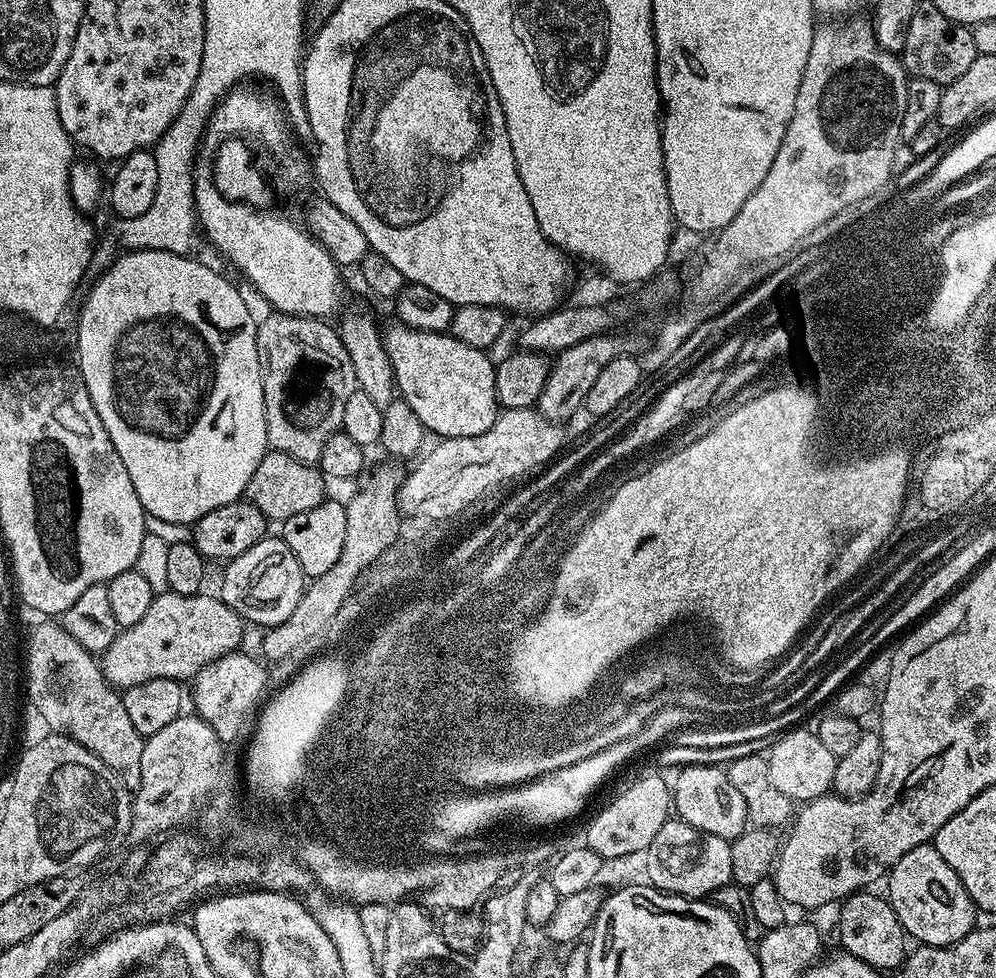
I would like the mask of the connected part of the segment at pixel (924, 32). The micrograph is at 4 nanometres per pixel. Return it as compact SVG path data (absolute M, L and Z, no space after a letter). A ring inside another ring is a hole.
M922 2L914 10L914 18L910 18L910 30L906 30L906 46L902 53L902 63L909 77L930 78L930 82L938 85L952 84L978 55L972 37L972 28L966 24L956 24L942 10L935 8L930 2Z

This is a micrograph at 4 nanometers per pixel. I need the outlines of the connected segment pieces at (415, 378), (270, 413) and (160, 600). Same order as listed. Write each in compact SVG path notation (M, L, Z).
M392 322L389 328L383 329L384 349L392 363L396 375L396 390L399 399L404 400L414 414L418 414L418 422L429 432L437 432L440 438L470 438L474 434L482 434L494 426L498 415L498 401L494 386L494 360L482 348L475 348L462 342L457 336L438 332L419 332L416 328L408 328L399 322Z
M275 310L269 311L269 313L265 320L261 319L256 325L256 345L260 355L260 365L264 367L264 413L266 414L268 446L269 449L282 454L290 454L290 458L294 458L298 462L315 465L322 454L322 446L326 442L326 438L330 438L330 434L339 432L342 429L342 413L344 413L347 400L350 399L350 394L358 391L356 379L354 378L354 365L350 363L350 354L346 354L346 346L342 346L339 331L333 325L331 328L327 319L315 316L295 316L294 314L286 314Z
M161 592L153 600L142 622L123 629L102 653L102 667L108 683L117 690L133 688L154 678L187 681L218 658L241 647L246 621L225 604L219 595L183 596Z

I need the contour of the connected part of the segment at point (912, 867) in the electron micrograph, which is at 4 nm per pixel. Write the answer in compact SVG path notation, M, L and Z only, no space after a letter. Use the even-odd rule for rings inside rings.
M931 843L910 850L910 854L902 854L902 858L898 858L898 862L892 865L886 877L887 884L886 898L892 903L894 914L898 914L898 922L902 922L905 933L917 945L950 947L962 938L966 938L977 927L976 903L972 901L970 894L966 894L966 886L962 886L958 874L954 874L954 870L944 861L942 854L938 854L938 850Z

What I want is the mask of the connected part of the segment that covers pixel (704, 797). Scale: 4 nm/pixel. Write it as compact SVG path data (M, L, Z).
M688 766L675 773L676 781L671 781L672 807L675 815L685 820L698 830L706 830L706 834L718 834L718 838L726 841L736 840L745 828L749 827L746 801L739 792L739 787L730 782L727 771L723 767Z

